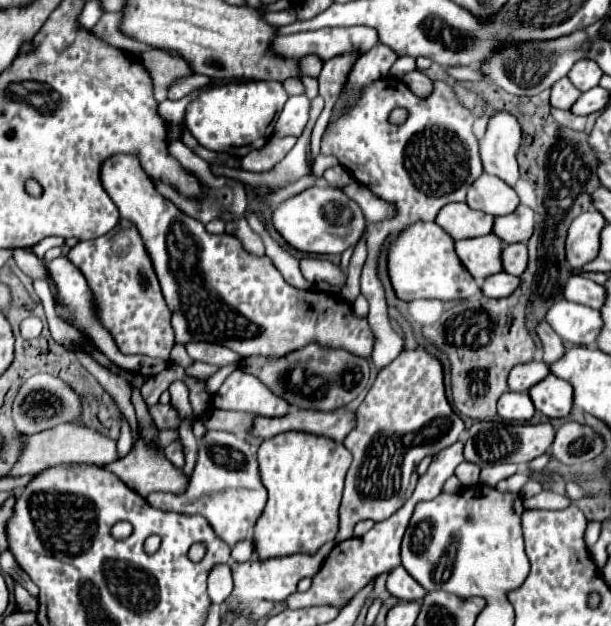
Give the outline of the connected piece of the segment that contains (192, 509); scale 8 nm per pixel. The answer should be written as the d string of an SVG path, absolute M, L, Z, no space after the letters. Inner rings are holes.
M207 431L203 441L199 441L197 465L189 479L185 495L153 492L146 498L147 502L160 510L187 515L201 515L209 521L215 535L223 539L229 547L249 539L253 525L257 523L263 507L267 503L267 489L259 479L257 459L251 453L251 445L241 441L237 435L227 431Z

